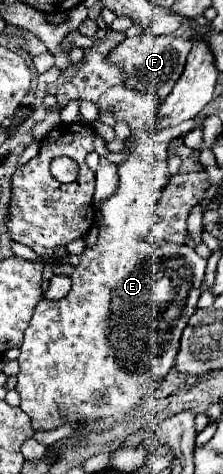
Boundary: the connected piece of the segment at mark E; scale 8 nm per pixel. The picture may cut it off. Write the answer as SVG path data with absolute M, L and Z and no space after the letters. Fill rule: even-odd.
M108 28L108 36L106 36L104 40L96 40L90 48L84 50L84 58L82 58L82 64L80 64L80 68L76 70L76 74L74 74L68 82L64 82L62 86L58 86L58 90L56 90L56 106L54 106L52 114L48 114L48 116L46 116L42 122L38 122L38 126L34 126L34 130L32 130L32 138L34 138L34 140L42 140L52 128L58 126L60 110L62 110L70 100L90 100L90 102L94 102L94 104L98 106L98 112L100 112L100 114L106 112L106 110L110 110L110 112L114 114L116 120L126 122L126 124L130 126L130 136L128 136L128 140L132 142L132 148L126 150L126 160L118 164L118 188L116 188L116 192L114 192L110 198L106 198L106 200L102 202L102 206L100 206L100 212L102 212L102 224L100 224L100 230L98 230L98 242L96 242L94 246L86 246L86 248L84 248L84 252L80 254L80 262L74 266L74 272L70 274L70 278L72 278L72 290L70 290L62 300L56 300L56 302L54 302L54 300L40 300L40 304L36 306L34 316L32 316L32 320L30 320L30 326L28 326L26 332L24 332L24 344L22 344L22 348L20 348L20 358L18 358L18 362L20 362L20 372L18 372L18 386L16 386L16 390L18 390L20 398L22 398L20 408L30 416L32 428L34 428L34 430L54 430L54 428L58 428L58 426L62 426L62 424L66 424L66 422L86 420L86 430L78 434L78 436L84 436L84 434L88 434L88 432L100 432L100 430L112 426L116 420L120 420L122 416L126 416L136 404L140 404L142 396L144 396L156 382L160 382L160 380L164 378L164 374L168 372L168 368L174 364L176 352L178 352L178 348L180 348L180 336L182 336L182 330L186 328L188 318L196 312L196 302L198 302L198 298L200 298L200 290L198 290L198 288L200 288L200 282L204 280L206 260L204 260L202 256L198 256L194 248L190 248L190 246L180 246L180 244L164 244L164 246L156 248L156 246L152 246L152 244L148 244L148 242L144 240L144 238L148 236L150 228L152 228L152 214L156 214L156 204L160 202L162 190L164 190L166 184L168 184L168 164L166 164L166 160L168 160L168 154L166 154L168 144L170 144L174 138L178 138L178 136L182 136L182 134L191 131L193 124L192 120L184 121L179 125L170 128L158 128L158 126L156 126L156 116L158 116L158 108L160 108L160 102L162 102L162 100L158 98L156 92L140 92L140 90L130 90L130 88L124 86L124 72L122 72L122 68L118 68L116 64L112 64L112 62L108 60L110 52L116 48L116 44L120 44L120 32Z

